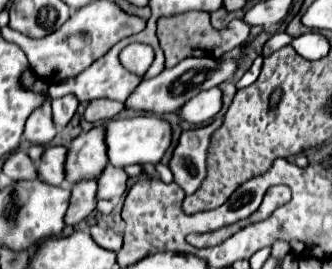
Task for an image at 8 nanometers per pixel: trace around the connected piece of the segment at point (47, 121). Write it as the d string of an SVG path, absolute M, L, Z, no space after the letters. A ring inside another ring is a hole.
M45 102L39 110L35 110L25 124L25 132L23 132L25 140L33 142L33 144L49 144L55 136L55 126L51 120L51 104Z

